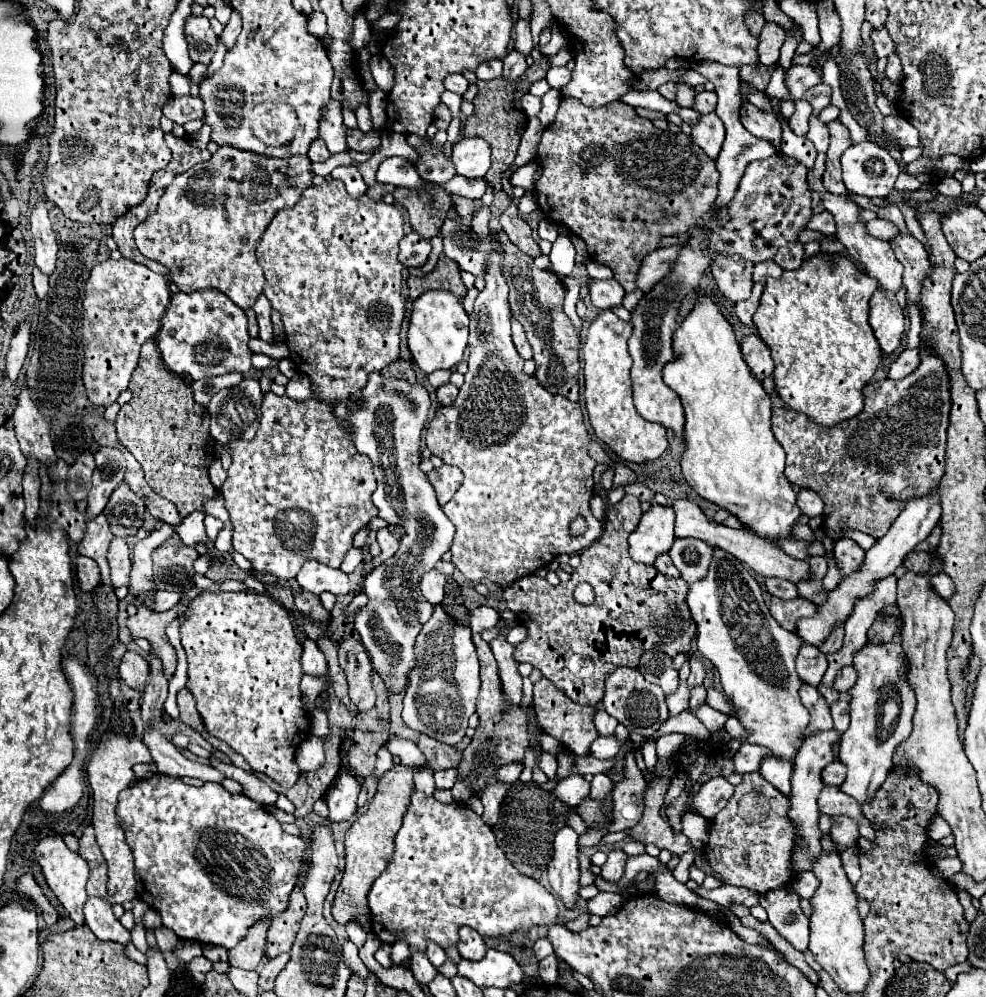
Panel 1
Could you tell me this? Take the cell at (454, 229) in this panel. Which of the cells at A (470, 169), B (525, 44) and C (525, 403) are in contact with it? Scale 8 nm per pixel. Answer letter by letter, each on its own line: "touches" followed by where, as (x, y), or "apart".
A: apart
B: apart
C: touches (485, 257)

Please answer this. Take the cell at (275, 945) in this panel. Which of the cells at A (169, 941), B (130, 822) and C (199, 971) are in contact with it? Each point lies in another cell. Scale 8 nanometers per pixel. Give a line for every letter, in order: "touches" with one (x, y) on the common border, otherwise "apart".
A: apart
B: touches (288, 902)
C: apart

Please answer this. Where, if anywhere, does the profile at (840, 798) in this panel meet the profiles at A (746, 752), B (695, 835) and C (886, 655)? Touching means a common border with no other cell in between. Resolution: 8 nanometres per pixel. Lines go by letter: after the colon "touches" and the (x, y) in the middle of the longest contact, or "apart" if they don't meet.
A: apart
B: apart
C: touches (850, 794)

